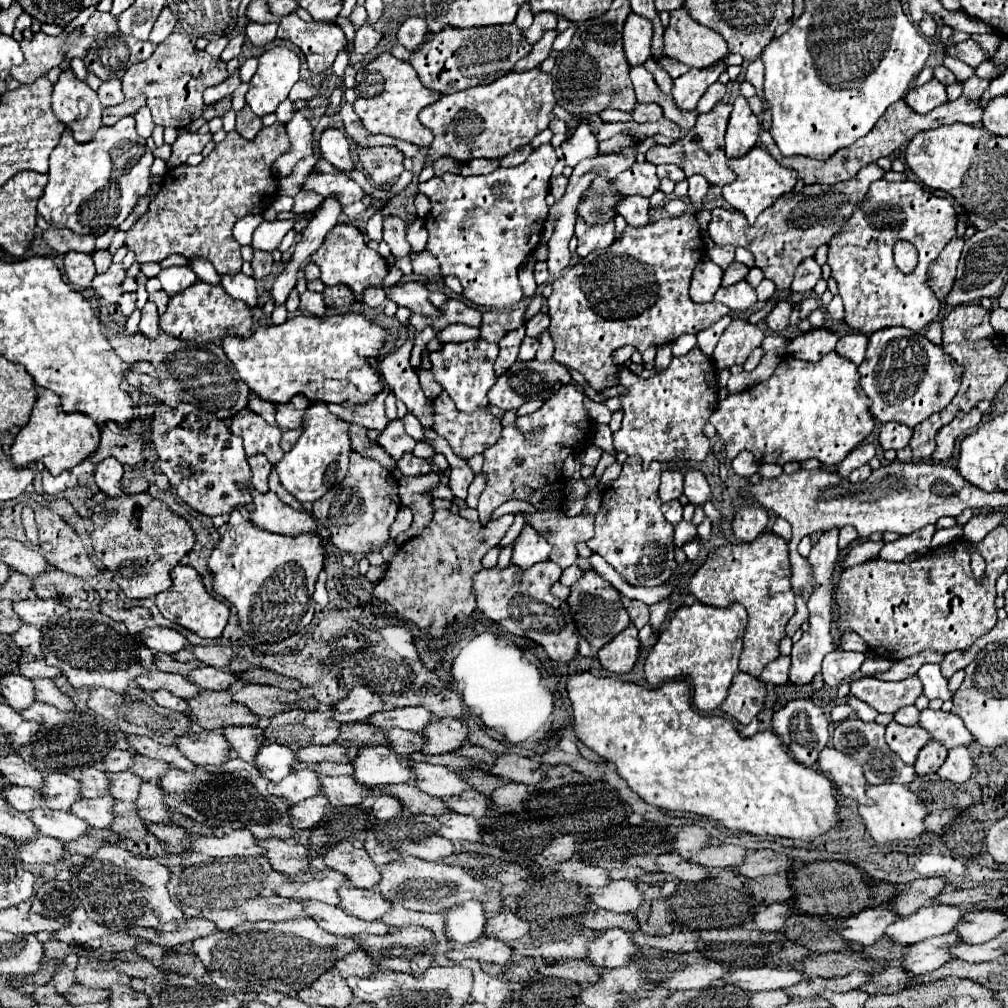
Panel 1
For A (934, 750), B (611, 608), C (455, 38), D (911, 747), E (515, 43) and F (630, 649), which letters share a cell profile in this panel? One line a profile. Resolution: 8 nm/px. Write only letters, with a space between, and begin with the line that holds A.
A
B
C E
D
F

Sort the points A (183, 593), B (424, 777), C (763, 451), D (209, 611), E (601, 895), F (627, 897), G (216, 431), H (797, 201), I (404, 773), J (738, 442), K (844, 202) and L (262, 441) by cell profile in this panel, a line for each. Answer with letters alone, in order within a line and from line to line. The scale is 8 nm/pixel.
A D
B
C J
E F
G
H K
I
L

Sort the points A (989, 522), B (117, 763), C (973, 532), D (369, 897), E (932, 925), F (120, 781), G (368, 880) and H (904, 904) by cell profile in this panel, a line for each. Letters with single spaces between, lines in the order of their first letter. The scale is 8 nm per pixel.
A C
B
D
E
F
G
H

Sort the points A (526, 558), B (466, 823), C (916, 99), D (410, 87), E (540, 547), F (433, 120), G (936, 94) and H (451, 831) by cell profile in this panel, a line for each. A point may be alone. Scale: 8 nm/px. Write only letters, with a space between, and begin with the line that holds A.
A E
B H
C G
D
F

